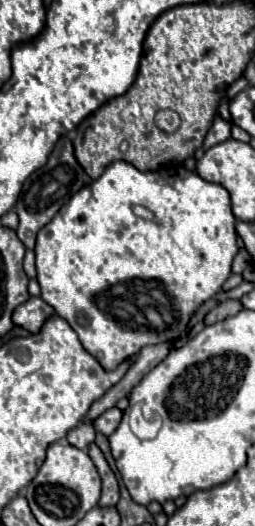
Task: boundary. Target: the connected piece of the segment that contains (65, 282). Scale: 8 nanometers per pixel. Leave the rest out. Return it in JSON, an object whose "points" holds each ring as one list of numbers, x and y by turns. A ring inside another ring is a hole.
{"points":[[119,160,119,162,113,162,111,166,107,166,105,172,97,180,93,180,89,186,85,186,83,190,79,190,67,204,63,204,59,208,59,214,55,214,55,218,47,226,43,226,39,230,37,244,35,244,35,266,37,266,37,282,39,282,39,286,43,286,41,288,41,298,47,304,51,304,55,308,55,312,63,320,69,322,69,326,77,332,83,348,105,370,115,370,121,362,135,358,143,346,173,342,175,338,179,338,187,330,187,324,191,320,191,314,195,314,195,310,205,300,213,298,221,290,223,282,229,278,233,256,237,254,237,250,239,250,239,246,237,246,237,236,235,236,235,216,231,212,229,192,223,186,203,180,199,174,189,172,183,166,171,166,171,168,157,170,157,172,139,172,135,166],[137,204,153,210,155,222,139,218,133,212,133,206,137,206]]}

